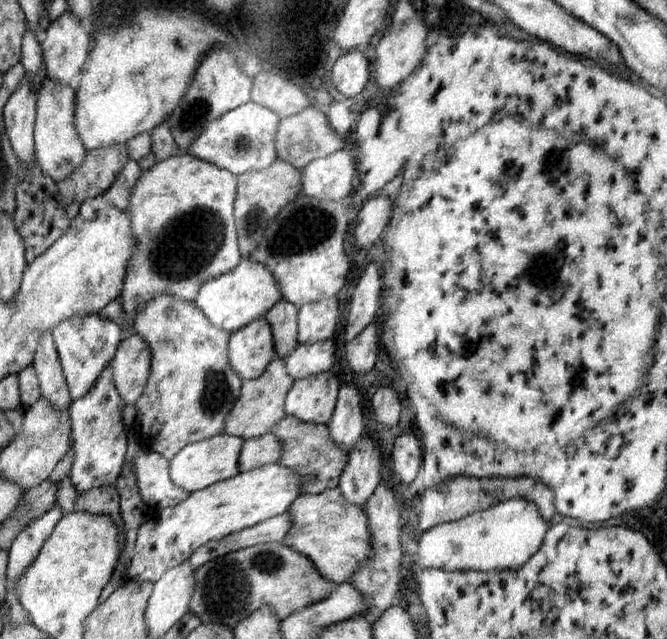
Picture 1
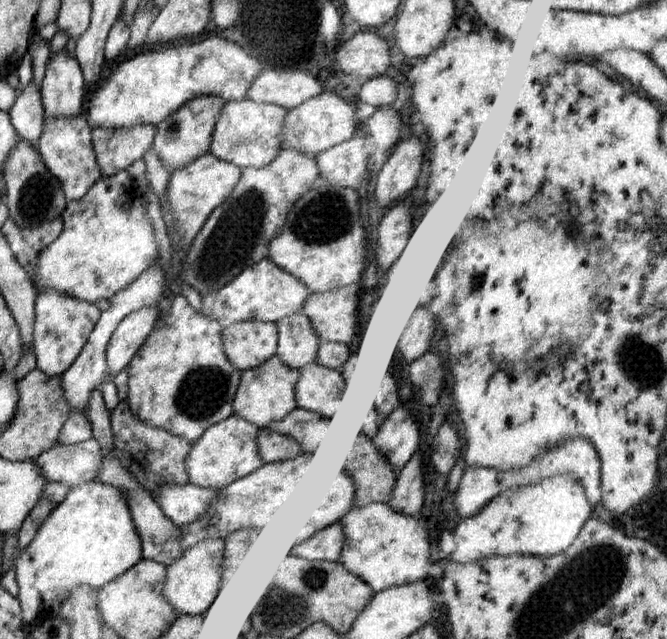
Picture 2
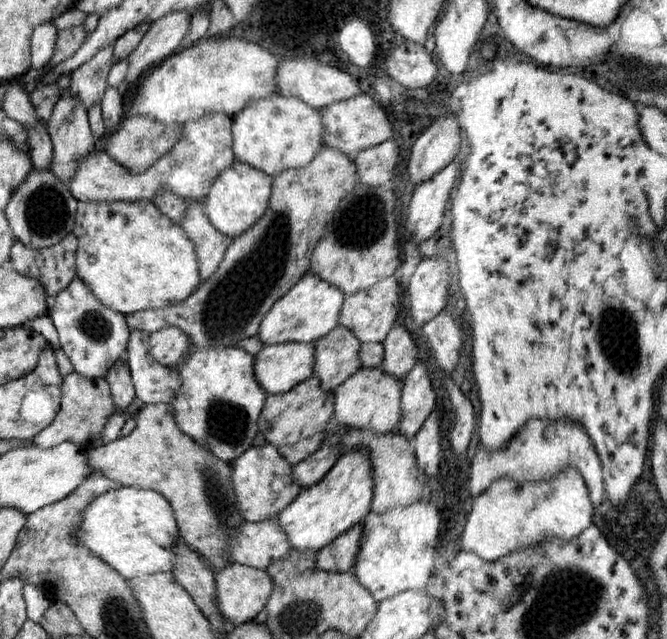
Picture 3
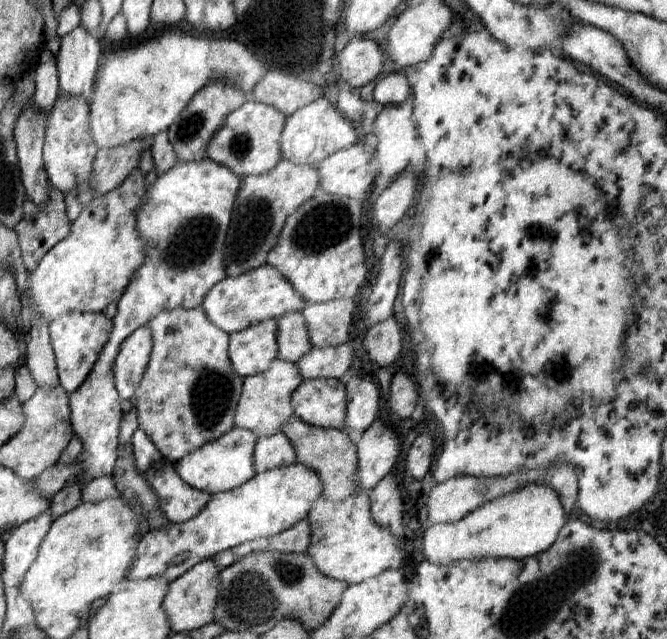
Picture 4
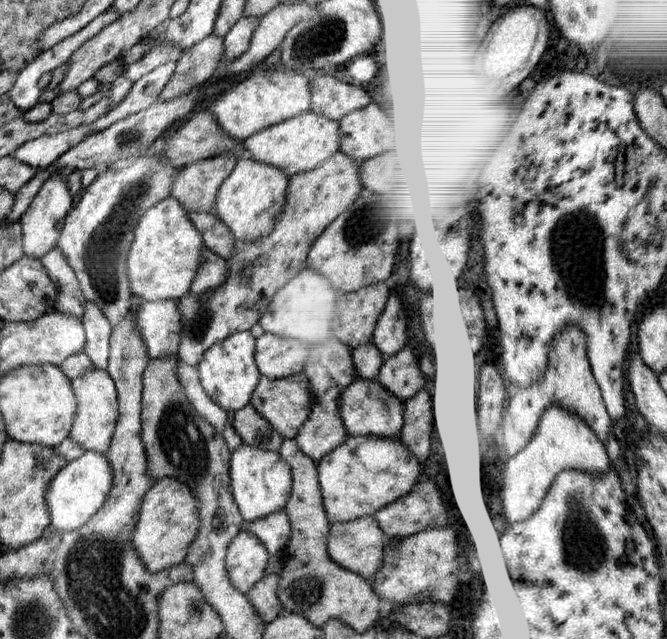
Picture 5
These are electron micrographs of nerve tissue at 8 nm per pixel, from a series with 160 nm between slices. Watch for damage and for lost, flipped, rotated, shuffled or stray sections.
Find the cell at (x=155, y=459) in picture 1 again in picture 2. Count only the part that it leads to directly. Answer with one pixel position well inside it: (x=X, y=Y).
(x=185, y=504)

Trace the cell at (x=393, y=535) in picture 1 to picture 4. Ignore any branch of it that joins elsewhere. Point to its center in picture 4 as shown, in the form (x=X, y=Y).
(x=386, y=504)

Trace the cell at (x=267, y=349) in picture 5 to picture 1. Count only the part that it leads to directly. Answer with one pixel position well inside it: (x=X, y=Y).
(x=251, y=351)

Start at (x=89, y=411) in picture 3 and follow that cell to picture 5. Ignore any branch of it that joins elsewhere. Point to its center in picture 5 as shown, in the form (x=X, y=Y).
(x=99, y=406)

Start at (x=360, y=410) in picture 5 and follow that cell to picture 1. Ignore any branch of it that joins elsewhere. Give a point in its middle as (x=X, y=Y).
(x=313, y=398)

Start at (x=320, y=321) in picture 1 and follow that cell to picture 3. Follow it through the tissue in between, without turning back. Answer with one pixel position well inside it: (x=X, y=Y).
(x=371, y=311)

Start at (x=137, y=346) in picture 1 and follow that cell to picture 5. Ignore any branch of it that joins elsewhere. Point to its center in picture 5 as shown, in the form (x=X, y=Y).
(x=160, y=325)

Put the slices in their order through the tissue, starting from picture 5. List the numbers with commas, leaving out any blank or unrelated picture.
5, 3, 2, 4, 1

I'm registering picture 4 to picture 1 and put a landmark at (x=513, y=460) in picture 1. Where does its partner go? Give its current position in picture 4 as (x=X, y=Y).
(x=517, y=467)

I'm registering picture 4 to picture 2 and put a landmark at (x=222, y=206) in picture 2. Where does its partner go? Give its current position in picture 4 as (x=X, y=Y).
(x=236, y=213)

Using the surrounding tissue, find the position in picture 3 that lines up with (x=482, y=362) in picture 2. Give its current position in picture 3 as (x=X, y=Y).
(x=481, y=343)

